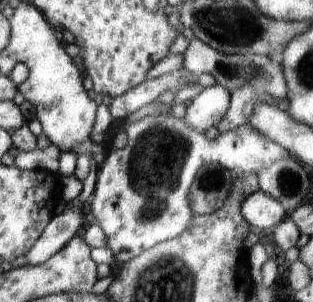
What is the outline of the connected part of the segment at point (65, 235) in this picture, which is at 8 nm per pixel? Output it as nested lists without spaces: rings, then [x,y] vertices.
[[[77,203],[71,210],[63,211],[45,225],[41,236],[35,241],[29,252],[26,252],[25,265],[38,265],[45,263],[55,253],[58,253],[74,238],[75,232],[83,222],[81,203]]]

